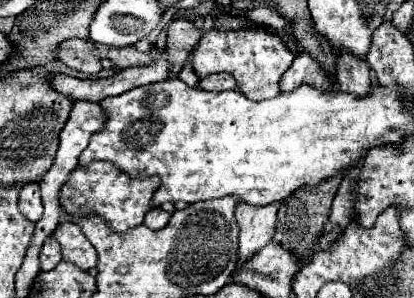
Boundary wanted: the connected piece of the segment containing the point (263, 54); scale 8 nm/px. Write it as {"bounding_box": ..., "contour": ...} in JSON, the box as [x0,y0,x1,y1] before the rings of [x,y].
{"bounding_box":[190,28,294,100],"contour":[[[240,28],[240,30],[210,30],[206,32],[190,56],[192,70],[198,78],[206,78],[216,72],[228,72],[234,76],[238,88],[250,100],[268,100],[280,92],[280,76],[290,68],[294,52],[286,42],[266,28]]]}

